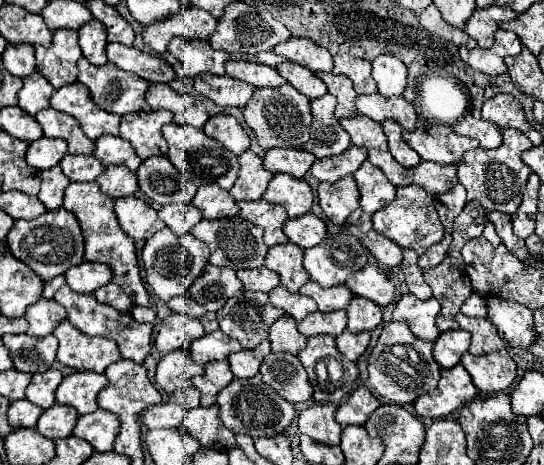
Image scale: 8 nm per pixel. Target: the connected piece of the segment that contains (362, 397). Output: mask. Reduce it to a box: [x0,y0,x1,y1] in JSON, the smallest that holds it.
[335,387,381,427]

